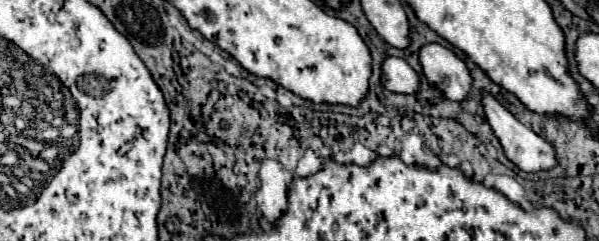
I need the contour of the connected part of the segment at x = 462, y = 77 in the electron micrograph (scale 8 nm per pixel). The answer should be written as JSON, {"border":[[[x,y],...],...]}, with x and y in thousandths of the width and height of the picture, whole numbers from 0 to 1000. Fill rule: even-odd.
{"border":[[[730,178],[710,187],[703,203],[703,270],[713,336],[736,369],[746,411],[770,427],[780,411],[780,394],[786,394],[786,295],[780,261],[753,203],[743,203]]]}

